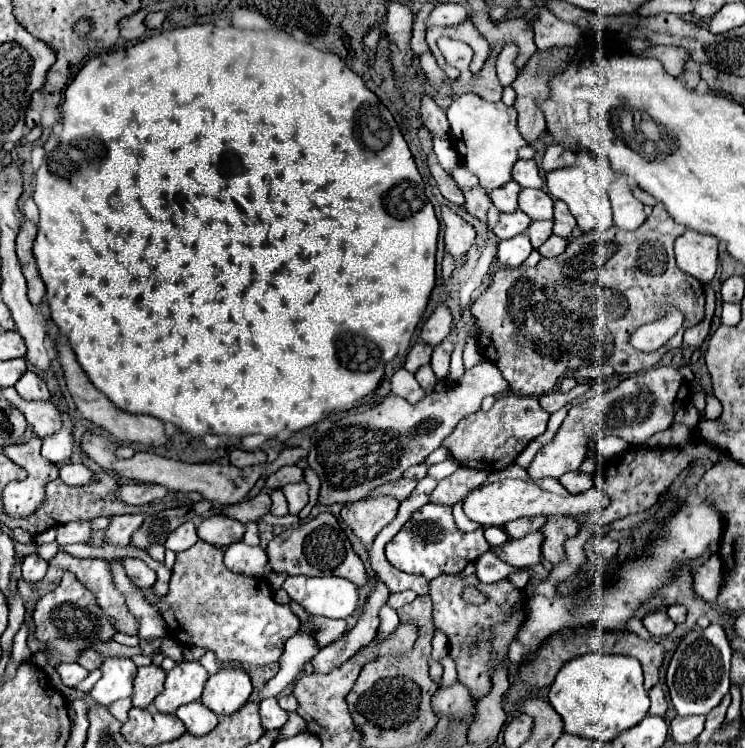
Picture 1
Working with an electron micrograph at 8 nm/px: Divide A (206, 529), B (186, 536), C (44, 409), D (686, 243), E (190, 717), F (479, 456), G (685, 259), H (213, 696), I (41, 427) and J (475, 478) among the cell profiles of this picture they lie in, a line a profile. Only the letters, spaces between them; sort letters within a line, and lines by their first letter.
A
B
C I
D G
E
F
H
J

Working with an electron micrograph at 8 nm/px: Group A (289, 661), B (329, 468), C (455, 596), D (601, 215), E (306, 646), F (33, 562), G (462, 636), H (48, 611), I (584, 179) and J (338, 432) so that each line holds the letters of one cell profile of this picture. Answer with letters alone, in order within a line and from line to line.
A E
B J
C G
D I
F
H

